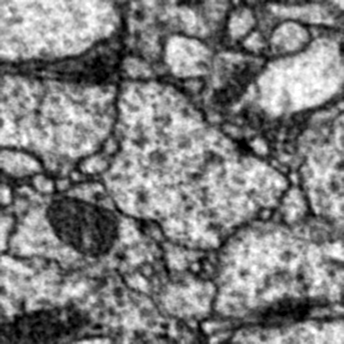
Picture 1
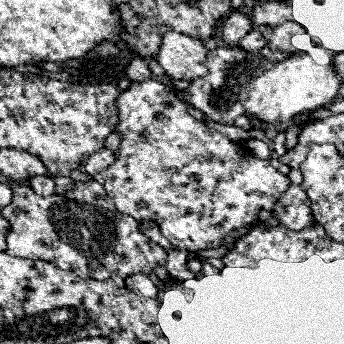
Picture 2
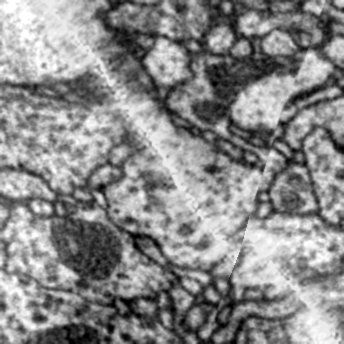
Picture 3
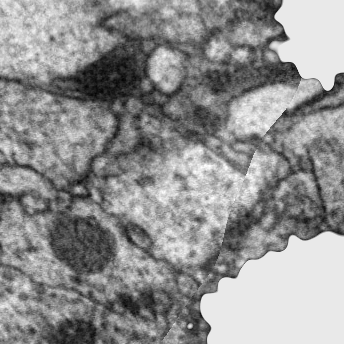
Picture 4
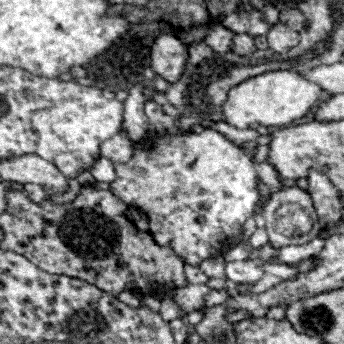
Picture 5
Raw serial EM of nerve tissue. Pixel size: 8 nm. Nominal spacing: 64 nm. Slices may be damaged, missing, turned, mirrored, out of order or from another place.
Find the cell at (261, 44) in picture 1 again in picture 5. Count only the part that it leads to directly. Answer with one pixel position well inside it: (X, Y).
(244, 45)

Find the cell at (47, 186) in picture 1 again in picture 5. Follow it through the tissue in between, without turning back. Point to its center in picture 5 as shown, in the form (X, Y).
(34, 192)

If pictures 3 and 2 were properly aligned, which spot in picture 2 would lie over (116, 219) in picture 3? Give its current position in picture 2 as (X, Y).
(116, 200)

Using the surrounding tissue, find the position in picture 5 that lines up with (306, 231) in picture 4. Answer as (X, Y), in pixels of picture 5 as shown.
(300, 244)

